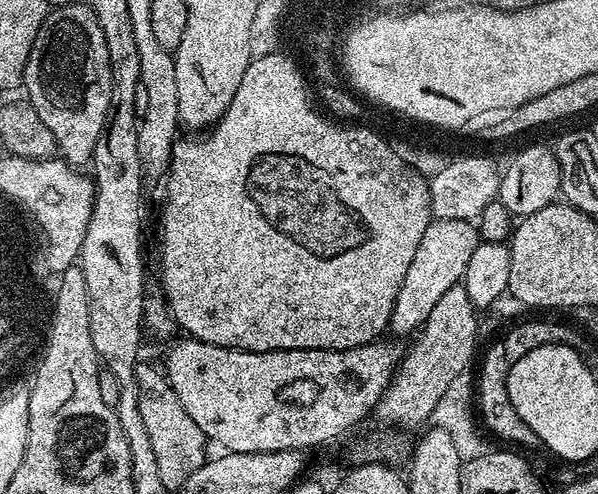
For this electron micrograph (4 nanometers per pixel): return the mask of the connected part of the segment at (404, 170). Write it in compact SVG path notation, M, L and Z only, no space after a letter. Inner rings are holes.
M269 51L269 53L267 53L267 54L266 54L266 55L264 55L264 56L263 56L263 57L255 57L255 58L253 58L253 60L251 60L251 63L250 63L250 66L249 66L249 67L248 67L248 68L246 68L246 70L245 70L245 71L244 71L244 79L240 79L240 87L236 87L236 95L232 95L232 103L230 103L230 104L229 104L229 105L228 105L228 111L224 111L224 115L223 115L223 116L222 116L222 118L221 118L221 119L220 119L220 120L218 120L218 122L216 122L216 124L215 124L215 125L213 125L213 126L212 126L212 128L211 128L211 129L210 129L210 130L209 130L209 132L207 132L207 133L206 133L206 134L205 134L205 135L194 135L194 136L191 136L191 137L194 137L194 138L192 138L192 139L191 139L191 141L185 141L185 139L179 139L179 140L177 140L177 141L175 141L175 142L174 142L174 153L173 153L173 155L172 155L172 156L170 156L170 171L169 171L169 173L167 173L167 174L166 174L166 176L165 176L165 178L164 178L164 184L166 184L166 202L164 202L164 203L163 203L163 205L162 205L162 230L160 230L160 231L159 231L159 233L158 233L158 265L159 265L159 267L160 267L160 268L162 268L162 270L160 270L160 271L159 271L159 273L158 273L158 277L159 277L159 279L160 279L160 280L162 280L162 290L160 290L160 293L161 293L161 296L162 296L162 297L163 297L163 298L164 298L164 300L165 300L165 302L166 302L166 308L167 308L167 309L169 309L169 311L170 311L170 316L171 316L171 317L173 317L173 319L174 319L174 324L175 324L175 326L177 326L177 328L178 328L178 329L179 329L179 330L181 330L181 329L183 329L183 331L184 331L184 332L186 332L186 333L183 333L183 334L186 334L186 335L189 335L189 336L190 336L190 337L191 337L191 338L193 338L193 340L196 340L196 341L202 341L202 342L203 342L203 343L212 343L212 344L213 344L213 345L219 345L219 346L220 346L220 347L228 347L228 348L229 348L229 349L247 349L247 351L249 351L249 352L250 352L250 353L263 353L263 352L264 352L264 351L276 351L276 350L277 350L277 349L351 349L351 348L352 348L352 347L360 347L360 346L361 346L361 345L369 345L369 344L371 344L371 343L373 343L373 342L375 342L375 341L377 341L377 340L379 340L379 338L381 338L381 337L382 337L382 336L383 336L383 334L385 334L385 333L386 333L386 332L387 332L387 329L388 329L388 328L389 328L389 325L390 325L390 316L391 316L391 315L392 315L392 307L393 307L393 306L394 306L394 304L395 304L395 303L396 303L396 295L397 295L397 294L398 294L398 292L399 292L399 291L400 291L400 283L404 283L404 275L408 275L408 263L412 263L412 258L413 258L413 257L415 257L415 256L416 256L416 247L420 247L420 239L424 239L424 231L428 231L428 227L429 227L429 226L430 226L430 222L431 222L431 220L432 220L432 214L431 214L431 211L430 211L430 182L429 182L429 180L427 180L427 178L426 178L426 177L425 177L425 176L423 176L423 174L421 174L421 173L419 173L419 172L418 172L418 171L417 171L417 170L415 170L415 169L414 169L414 168L413 168L413 167L412 167L412 166L410 166L410 165L409 165L409 164L408 164L408 163L406 163L406 162L405 162L405 161L404 161L404 160L402 160L402 159L400 159L400 157L399 157L399 156L398 156L398 155L396 155L396 152L394 152L394 151L393 151L393 147L392 147L392 144L391 144L391 142L390 142L390 141L389 141L389 140L387 140L387 141L385 141L385 139L384 139L384 138L382 138L382 137L381 137L381 135L380 135L380 134L378 134L378 133L373 133L373 131L372 131L372 130L370 130L370 129L365 129L365 127L364 127L364 126L362 126L362 123L339 123L339 122L338 122L338 121L337 121L337 120L334 120L334 119L331 119L331 118L330 118L330 117L329 117L329 116L327 116L327 114L326 114L326 113L325 113L325 112L323 112L323 110L322 110L322 109L321 109L321 108L319 108L319 106L318 106L318 105L317 105L317 104L316 104L316 101L315 101L315 98L314 98L314 97L313 97L313 96L312 96L312 98L310 98L310 89L309 89L309 88L310 88L310 89L311 89L311 86L310 86L310 85L309 85L309 84L308 84L308 80L307 80L307 77L306 77L306 74L305 74L305 73L303 73L303 70L302 70L302 69L301 69L301 68L300 68L300 65L299 65L299 62L298 62L298 61L297 61L297 60L295 60L295 58L294 58L294 57L293 57L293 56L291 56L291 58L290 58L290 57L285 57L285 55L284 55L284 54L282 54L282 53L276 53L276 51Z

